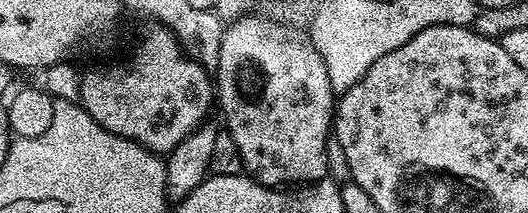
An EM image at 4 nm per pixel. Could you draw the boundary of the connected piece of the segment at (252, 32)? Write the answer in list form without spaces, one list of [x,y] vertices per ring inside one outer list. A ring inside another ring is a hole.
[[[247,16],[238,18],[229,23],[222,31],[222,43],[220,44],[220,60],[216,71],[216,102],[222,105],[222,114],[226,117],[224,130],[231,134],[235,141],[236,148],[239,149],[240,160],[243,171],[261,186],[273,186],[275,188],[286,188],[291,184],[309,184],[318,182],[321,178],[327,177],[328,157],[327,143],[332,135],[332,123],[334,121],[334,111],[336,109],[336,95],[332,88],[332,80],[328,80],[328,68],[324,68],[324,60],[320,57],[320,52],[312,44],[309,33],[305,29],[285,26],[276,23],[265,16]]]

